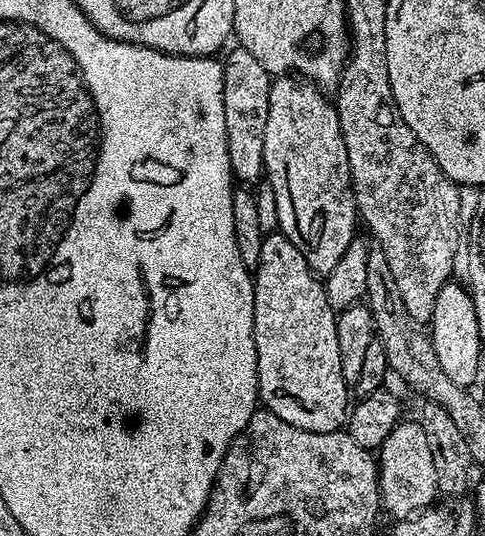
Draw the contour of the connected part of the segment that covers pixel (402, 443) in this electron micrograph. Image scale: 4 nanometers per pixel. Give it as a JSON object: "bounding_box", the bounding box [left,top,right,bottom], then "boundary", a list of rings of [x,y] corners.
{"bounding_box":[376,419,439,518],"boundary":[[[403,419],[397,423],[386,438],[376,456],[378,466],[378,495],[383,509],[386,508],[394,518],[417,516],[419,512],[431,507],[439,495],[435,467],[432,464],[432,451],[427,445],[427,435],[418,422]]]}

